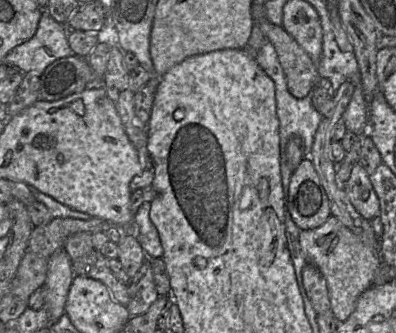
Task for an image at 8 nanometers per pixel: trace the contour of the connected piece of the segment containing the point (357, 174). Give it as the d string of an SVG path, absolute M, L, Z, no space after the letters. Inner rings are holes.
M356 162L344 190L355 210L364 219L371 221L380 215L380 202L369 176Z

